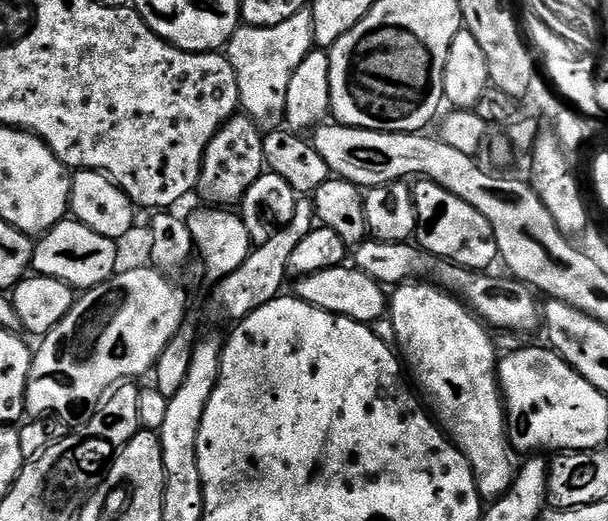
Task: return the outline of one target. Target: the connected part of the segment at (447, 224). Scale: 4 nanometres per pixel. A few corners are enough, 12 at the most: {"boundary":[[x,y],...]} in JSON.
{"boundary":[[433,180],[411,185],[415,243],[458,267],[488,270],[490,222]]}

